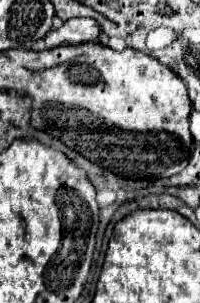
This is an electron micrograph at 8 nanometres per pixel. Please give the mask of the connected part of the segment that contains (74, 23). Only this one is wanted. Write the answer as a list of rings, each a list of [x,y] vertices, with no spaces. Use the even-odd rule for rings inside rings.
[[[71,18],[63,22],[61,28],[53,28],[45,36],[47,48],[55,48],[61,44],[81,44],[99,38],[99,24],[93,18]]]

